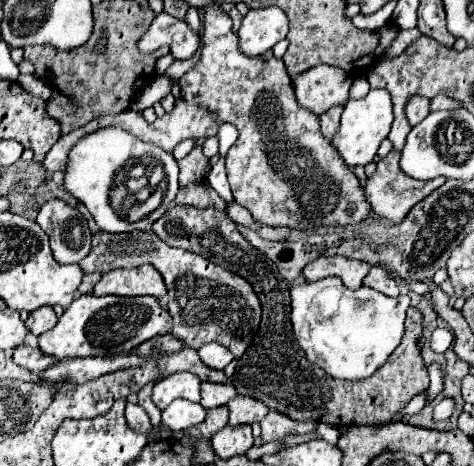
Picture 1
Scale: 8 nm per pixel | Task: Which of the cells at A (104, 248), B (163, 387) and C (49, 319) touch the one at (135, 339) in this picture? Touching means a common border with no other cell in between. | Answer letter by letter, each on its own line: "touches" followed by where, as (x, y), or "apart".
A: touches (171, 319)
B: apart
C: touches (49, 329)

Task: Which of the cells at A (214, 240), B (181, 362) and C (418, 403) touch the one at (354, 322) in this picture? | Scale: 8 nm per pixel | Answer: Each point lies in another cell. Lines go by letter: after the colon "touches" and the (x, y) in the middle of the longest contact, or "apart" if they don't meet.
A: touches (318, 365)
B: apart
C: apart

